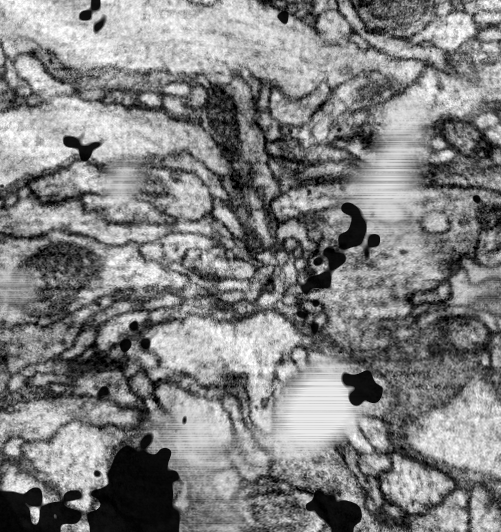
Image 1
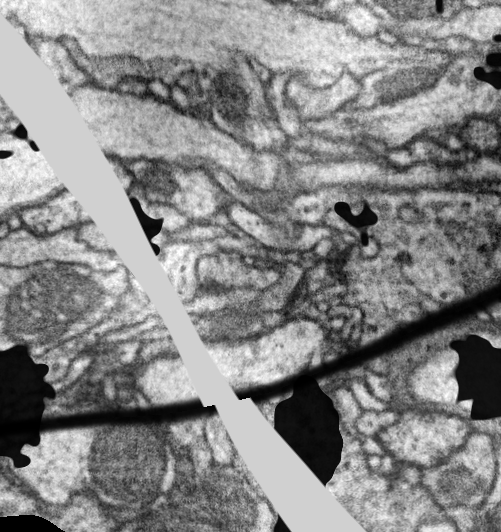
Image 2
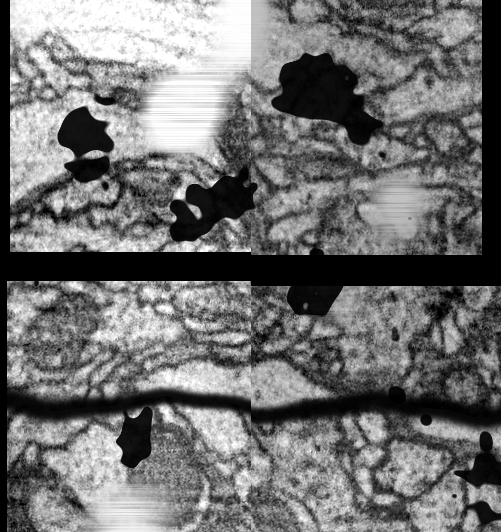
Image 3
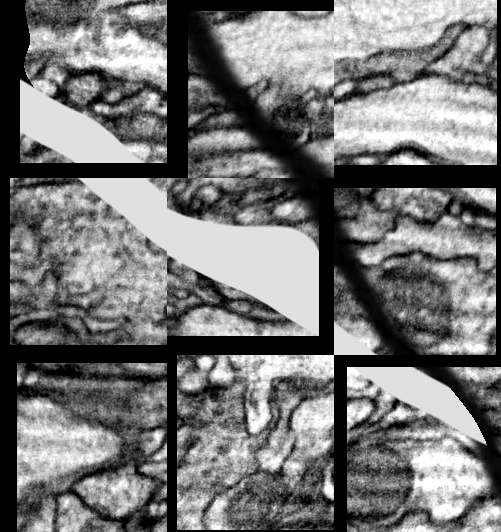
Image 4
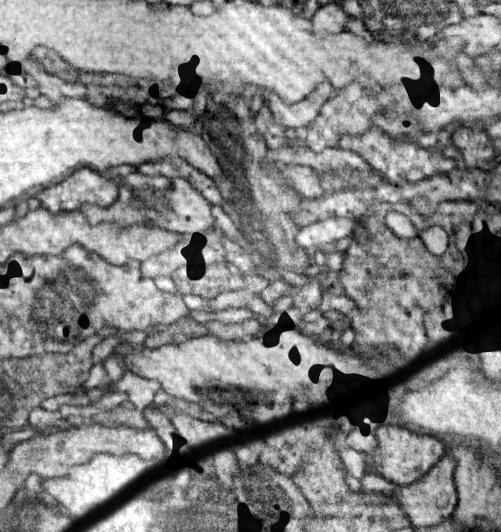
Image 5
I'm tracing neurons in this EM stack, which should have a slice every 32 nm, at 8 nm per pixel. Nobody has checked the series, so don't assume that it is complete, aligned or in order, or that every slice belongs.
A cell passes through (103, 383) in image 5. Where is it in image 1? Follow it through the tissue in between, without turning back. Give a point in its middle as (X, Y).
(84, 344)

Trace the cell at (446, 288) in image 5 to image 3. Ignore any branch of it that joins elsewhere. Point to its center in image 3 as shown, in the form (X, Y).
(382, 305)

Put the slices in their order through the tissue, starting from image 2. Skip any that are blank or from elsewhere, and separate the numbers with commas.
2, 4, 1, 3, 5

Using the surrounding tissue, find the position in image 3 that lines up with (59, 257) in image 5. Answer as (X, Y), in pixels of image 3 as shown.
(58, 288)

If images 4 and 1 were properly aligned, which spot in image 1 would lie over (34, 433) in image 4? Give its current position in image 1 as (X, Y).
(487, 422)

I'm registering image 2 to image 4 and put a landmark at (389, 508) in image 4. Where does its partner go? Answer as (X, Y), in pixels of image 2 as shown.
(111, 488)

